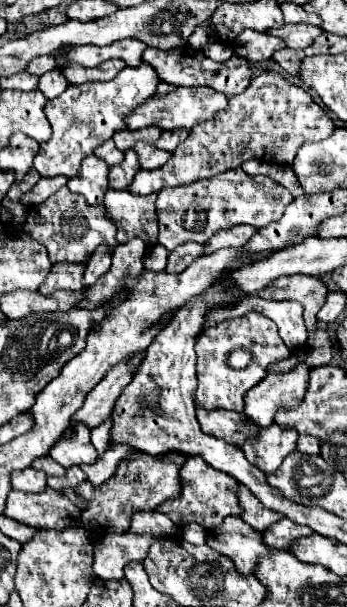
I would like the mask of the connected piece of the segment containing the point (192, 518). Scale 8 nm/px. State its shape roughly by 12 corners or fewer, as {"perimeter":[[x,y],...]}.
{"perimeter":[[187,456],[181,496],[159,506],[177,526],[241,516],[239,482]]}

